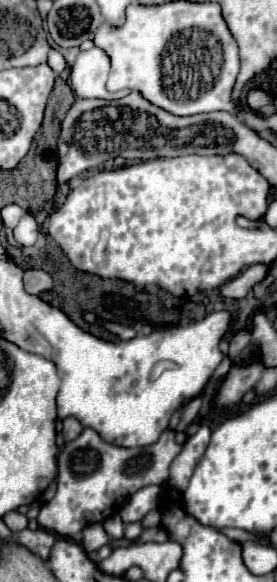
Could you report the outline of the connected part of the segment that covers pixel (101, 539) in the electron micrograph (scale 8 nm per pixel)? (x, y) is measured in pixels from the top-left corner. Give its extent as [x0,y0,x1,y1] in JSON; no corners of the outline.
[82,523,110,551]

